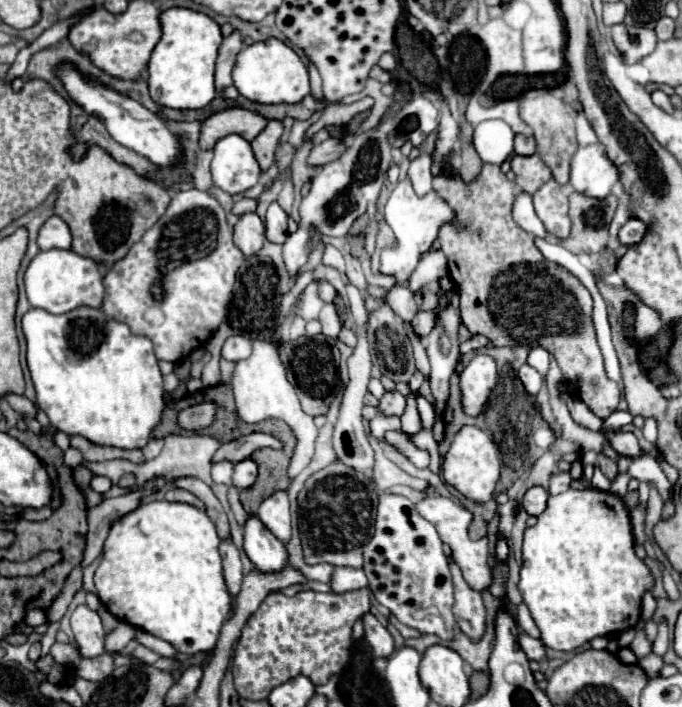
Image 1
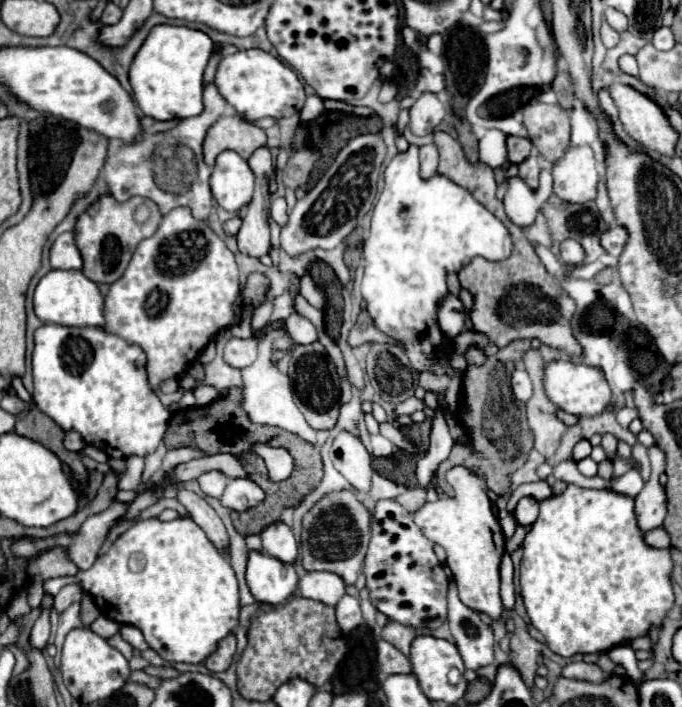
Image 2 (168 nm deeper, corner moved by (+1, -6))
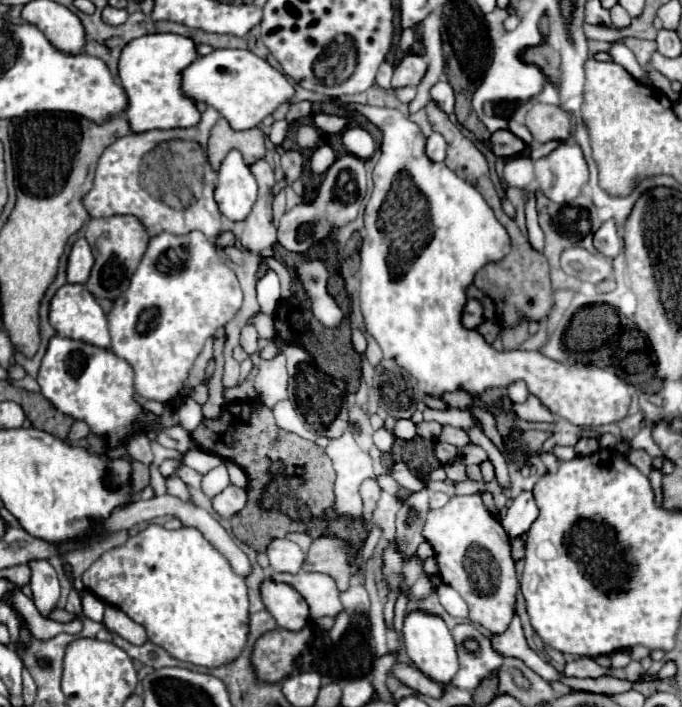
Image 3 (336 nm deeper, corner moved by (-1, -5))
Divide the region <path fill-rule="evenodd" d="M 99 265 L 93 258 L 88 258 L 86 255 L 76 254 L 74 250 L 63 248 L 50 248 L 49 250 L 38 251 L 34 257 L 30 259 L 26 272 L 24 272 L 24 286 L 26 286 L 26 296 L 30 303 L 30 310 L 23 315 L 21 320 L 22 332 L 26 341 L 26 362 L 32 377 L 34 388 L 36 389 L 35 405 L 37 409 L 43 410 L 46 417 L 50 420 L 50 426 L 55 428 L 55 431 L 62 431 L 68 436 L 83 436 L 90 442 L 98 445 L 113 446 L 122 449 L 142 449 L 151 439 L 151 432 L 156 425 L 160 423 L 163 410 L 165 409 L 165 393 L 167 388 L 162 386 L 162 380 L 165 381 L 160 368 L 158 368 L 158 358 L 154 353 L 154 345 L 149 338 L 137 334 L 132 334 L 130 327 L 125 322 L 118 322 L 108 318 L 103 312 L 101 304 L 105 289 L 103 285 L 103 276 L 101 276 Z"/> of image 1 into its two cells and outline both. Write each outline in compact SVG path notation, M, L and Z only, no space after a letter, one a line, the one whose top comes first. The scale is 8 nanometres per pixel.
M50 248L38 251L24 272L24 286L30 306L42 308L54 315L70 312L78 306L101 307L105 289L98 267L93 258L76 254L71 249Z
M78 306L78 308L70 310L70 312L60 315L50 314L46 310L42 310L42 308L31 307L23 315L21 322L22 332L24 332L24 338L26 338L26 362L28 362L27 366L36 389L35 405L37 405L37 409L43 410L50 420L50 426L54 427L55 431L65 432L68 436L83 436L94 444L113 446L115 448L142 449L142 447L146 446L146 443L151 439L151 432L160 423L165 409L165 393L167 392L167 388L164 389L164 386L162 386L162 380L165 381L165 378L160 372L160 368L158 368L159 360L156 358L154 345L149 338L132 334L130 327L125 322L118 322L118 320L108 318L101 307Z

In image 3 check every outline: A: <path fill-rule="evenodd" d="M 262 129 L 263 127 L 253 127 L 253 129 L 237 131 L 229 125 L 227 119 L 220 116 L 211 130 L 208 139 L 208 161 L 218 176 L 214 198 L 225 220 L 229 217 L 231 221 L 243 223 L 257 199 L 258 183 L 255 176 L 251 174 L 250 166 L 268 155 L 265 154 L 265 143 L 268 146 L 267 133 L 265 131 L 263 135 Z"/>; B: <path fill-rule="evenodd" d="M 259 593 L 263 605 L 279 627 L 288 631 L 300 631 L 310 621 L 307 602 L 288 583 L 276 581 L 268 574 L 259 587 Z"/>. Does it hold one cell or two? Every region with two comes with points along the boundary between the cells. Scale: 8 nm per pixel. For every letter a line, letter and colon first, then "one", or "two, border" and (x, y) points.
A: two, border (249, 166), (239, 152), (232, 149), (220, 162), (217, 173)
B: one

